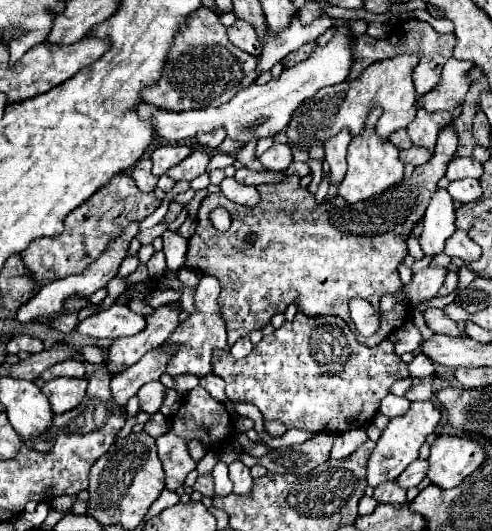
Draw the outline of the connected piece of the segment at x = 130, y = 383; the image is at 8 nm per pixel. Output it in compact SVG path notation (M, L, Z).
M154 349L148 351L138 363L134 363L134 367L128 367L126 371L118 373L112 377L112 395L114 401L120 405L126 405L130 397L134 397L142 385L160 379L162 373L166 373L166 363L170 361L170 351L162 351L162 349Z

